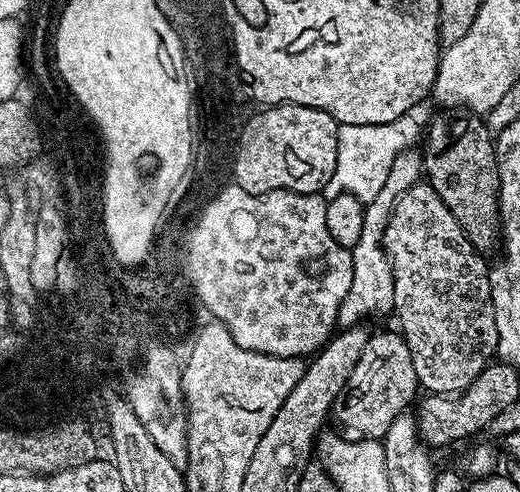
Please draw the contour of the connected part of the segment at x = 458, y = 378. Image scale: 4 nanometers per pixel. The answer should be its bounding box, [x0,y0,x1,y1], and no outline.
[382,183,498,395]

